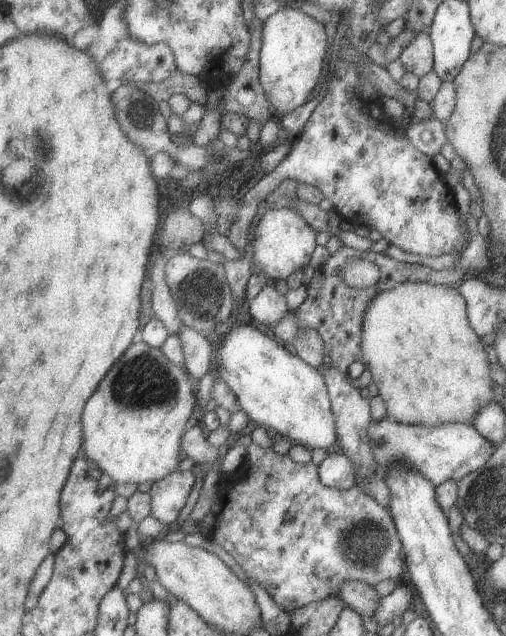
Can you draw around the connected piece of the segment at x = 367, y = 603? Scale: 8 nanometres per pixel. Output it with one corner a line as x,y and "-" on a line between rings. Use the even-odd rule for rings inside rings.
345,581
342,585
340,597
346,601
348,607
352,607
363,617
377,615
382,597
375,591
374,586
361,583
361,581

